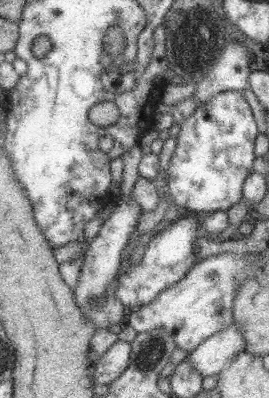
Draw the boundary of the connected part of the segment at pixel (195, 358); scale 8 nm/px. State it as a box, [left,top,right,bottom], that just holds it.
[186,324,245,378]

